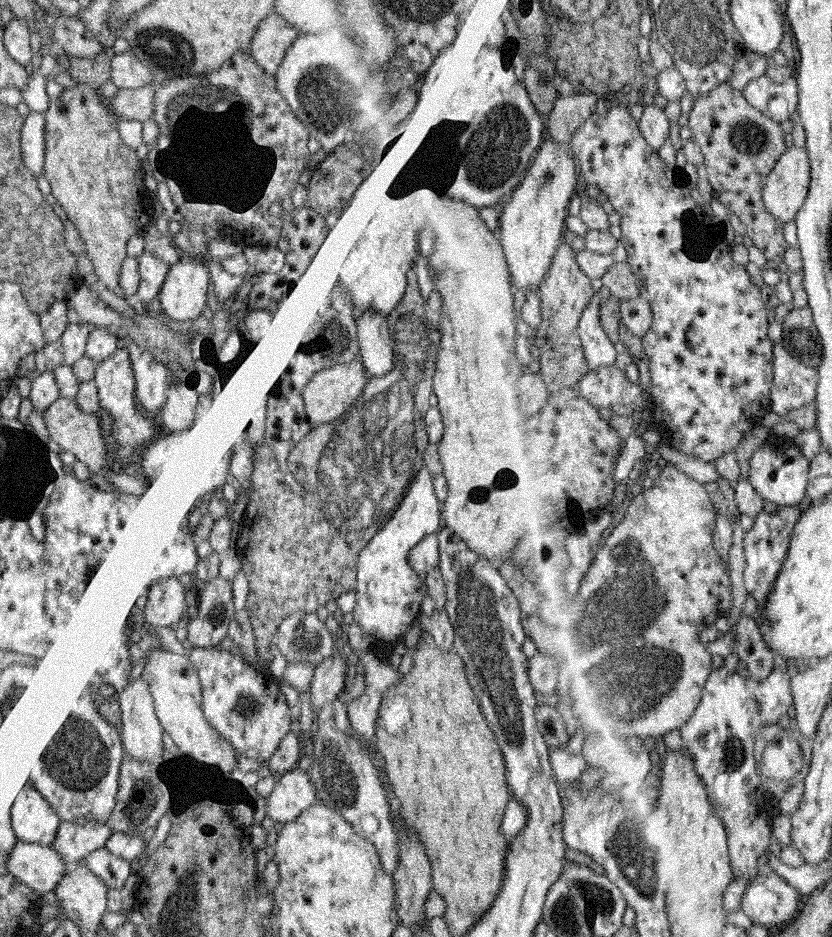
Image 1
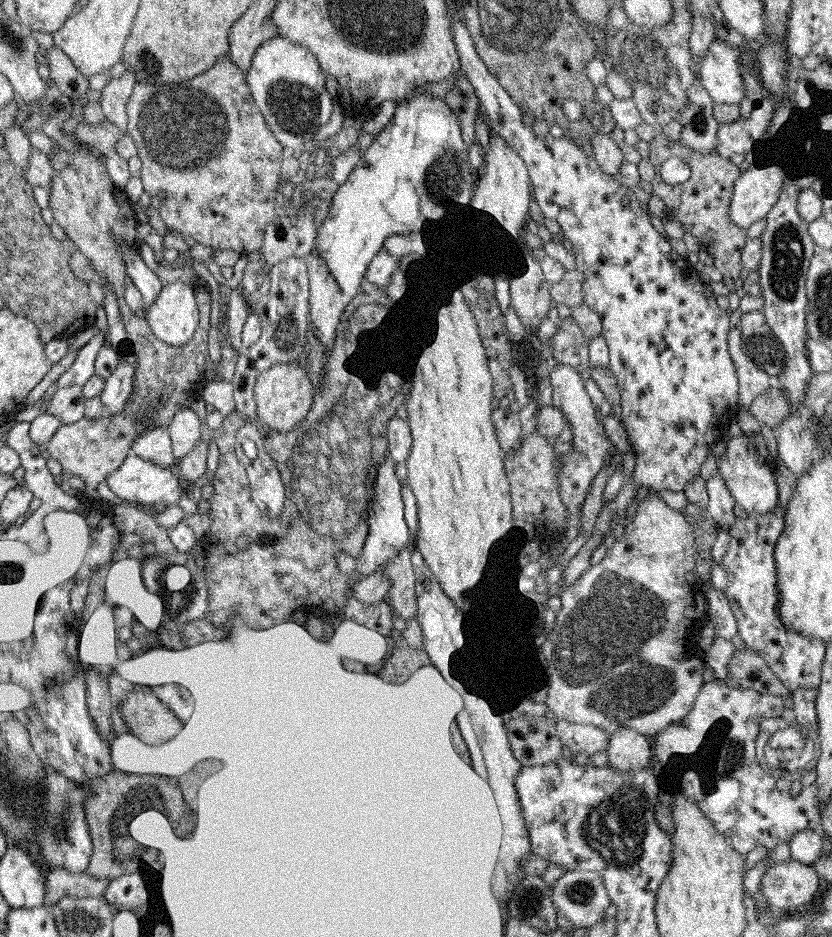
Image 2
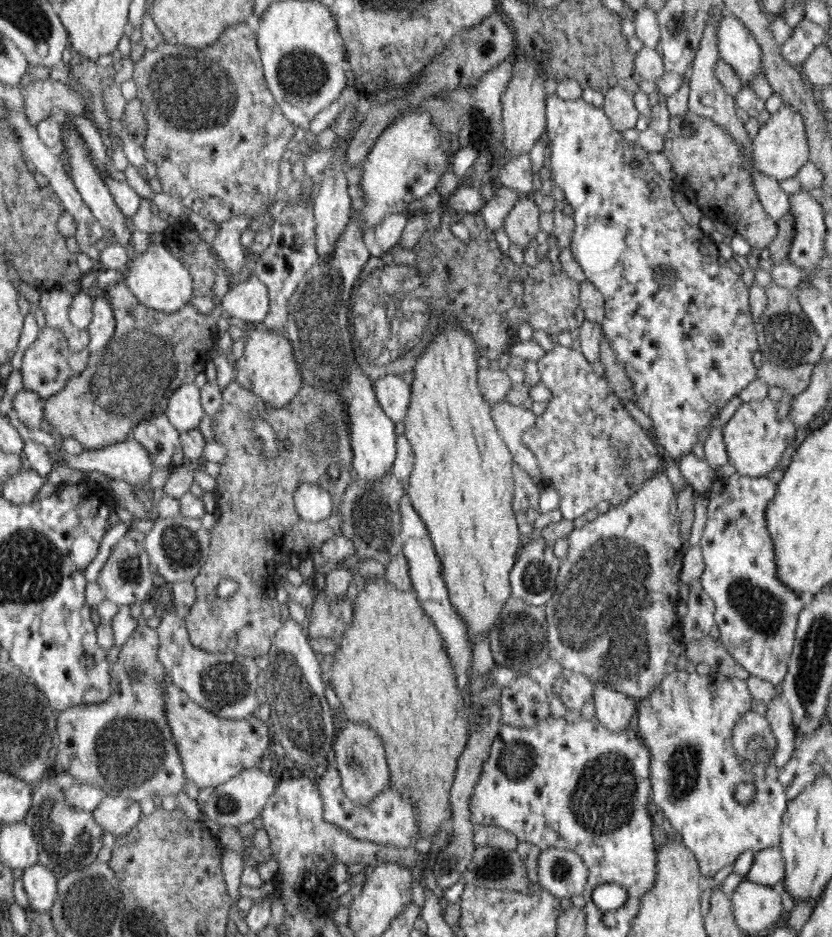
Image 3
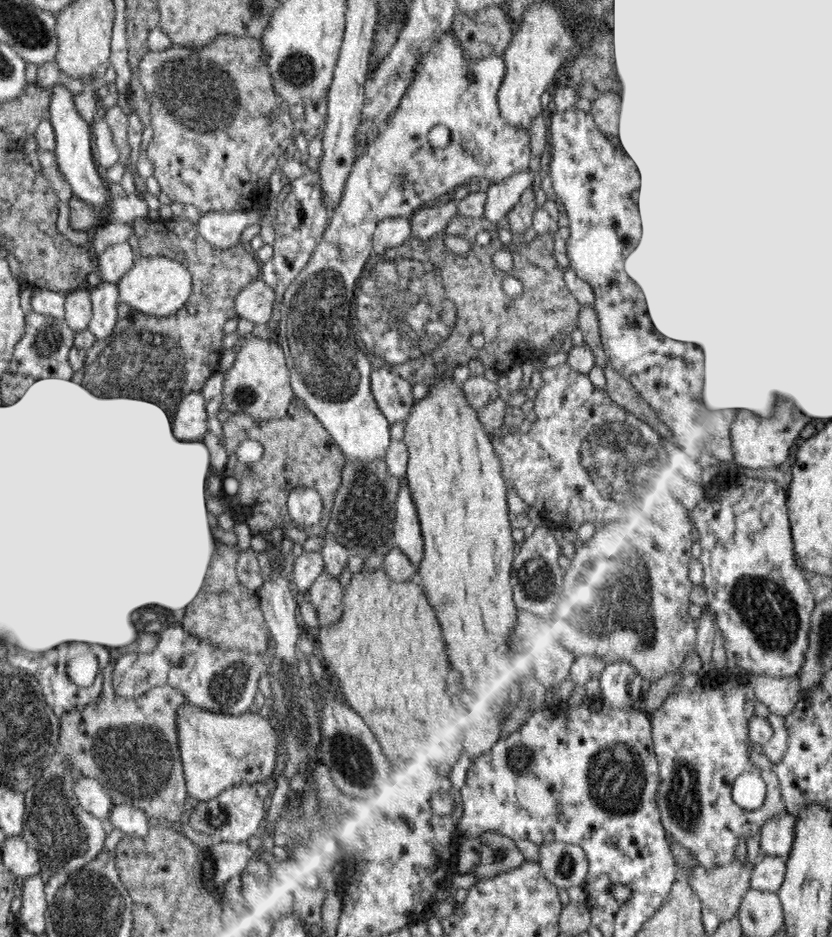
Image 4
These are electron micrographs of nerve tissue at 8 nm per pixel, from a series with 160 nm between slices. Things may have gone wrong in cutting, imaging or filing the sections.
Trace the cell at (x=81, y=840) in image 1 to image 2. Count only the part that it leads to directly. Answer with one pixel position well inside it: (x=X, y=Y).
(x=61, y=883)

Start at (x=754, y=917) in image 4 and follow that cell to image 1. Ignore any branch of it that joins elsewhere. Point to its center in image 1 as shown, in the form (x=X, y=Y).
(x=769, y=900)

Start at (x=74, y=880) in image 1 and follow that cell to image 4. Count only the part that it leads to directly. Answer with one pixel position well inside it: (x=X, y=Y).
(x=33, y=915)

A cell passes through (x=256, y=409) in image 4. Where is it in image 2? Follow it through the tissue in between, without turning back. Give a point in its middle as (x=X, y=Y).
(x=282, y=395)

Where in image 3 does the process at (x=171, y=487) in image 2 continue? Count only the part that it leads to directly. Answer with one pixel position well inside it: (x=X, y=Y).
(x=127, y=461)

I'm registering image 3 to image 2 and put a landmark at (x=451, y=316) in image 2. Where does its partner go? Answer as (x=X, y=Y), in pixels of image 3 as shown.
(x=445, y=277)

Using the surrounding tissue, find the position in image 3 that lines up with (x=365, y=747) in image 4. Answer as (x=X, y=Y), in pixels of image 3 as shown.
(x=369, y=743)

